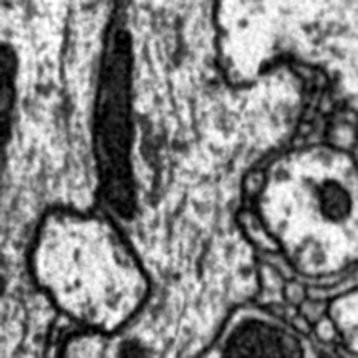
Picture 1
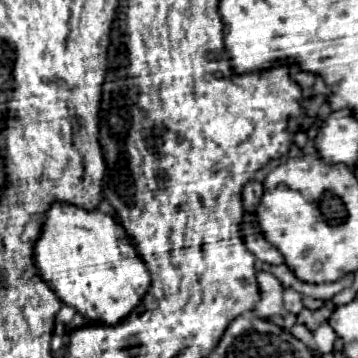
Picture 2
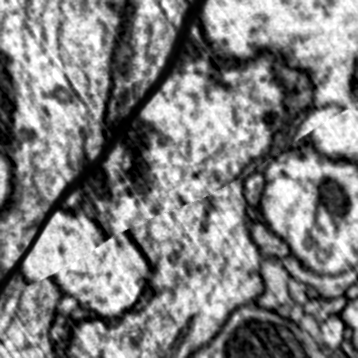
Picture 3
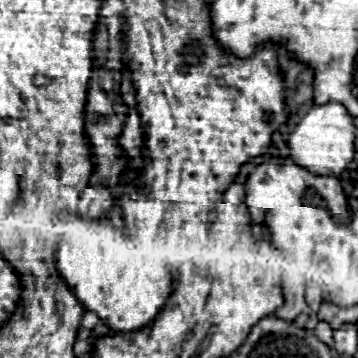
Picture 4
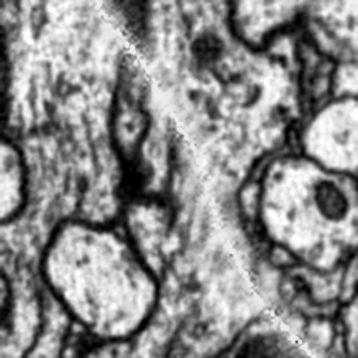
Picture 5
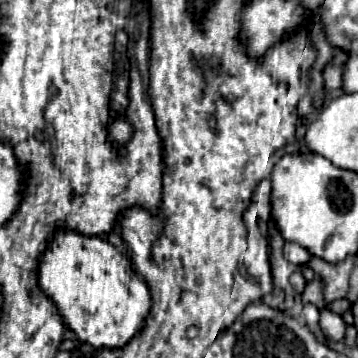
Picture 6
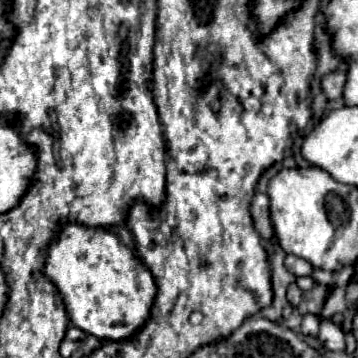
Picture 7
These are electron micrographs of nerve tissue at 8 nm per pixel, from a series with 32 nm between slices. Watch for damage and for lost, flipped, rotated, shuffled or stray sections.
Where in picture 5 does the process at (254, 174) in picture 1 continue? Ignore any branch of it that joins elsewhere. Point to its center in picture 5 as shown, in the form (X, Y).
(250, 196)

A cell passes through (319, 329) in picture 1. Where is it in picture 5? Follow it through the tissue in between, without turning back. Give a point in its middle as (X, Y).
(321, 330)

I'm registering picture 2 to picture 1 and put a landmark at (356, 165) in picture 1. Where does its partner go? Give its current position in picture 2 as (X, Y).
(354, 174)

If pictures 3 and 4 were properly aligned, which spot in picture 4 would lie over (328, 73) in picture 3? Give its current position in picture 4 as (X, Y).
(325, 71)

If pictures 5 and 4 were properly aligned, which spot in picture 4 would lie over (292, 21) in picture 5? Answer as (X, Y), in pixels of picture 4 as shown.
(277, 26)

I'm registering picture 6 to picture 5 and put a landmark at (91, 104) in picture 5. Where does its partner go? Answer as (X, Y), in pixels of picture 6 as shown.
(83, 109)

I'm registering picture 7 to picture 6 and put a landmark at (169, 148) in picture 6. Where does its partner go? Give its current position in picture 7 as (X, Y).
(172, 136)

